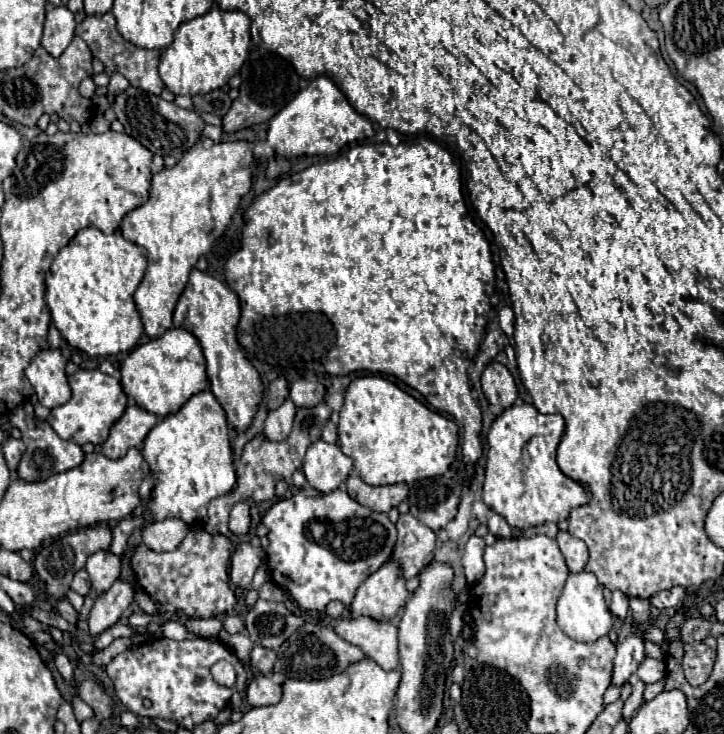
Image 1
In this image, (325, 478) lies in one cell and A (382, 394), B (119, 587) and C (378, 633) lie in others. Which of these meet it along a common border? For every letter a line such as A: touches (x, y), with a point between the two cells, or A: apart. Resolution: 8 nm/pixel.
A: touches (347, 455)
B: apart
C: apart

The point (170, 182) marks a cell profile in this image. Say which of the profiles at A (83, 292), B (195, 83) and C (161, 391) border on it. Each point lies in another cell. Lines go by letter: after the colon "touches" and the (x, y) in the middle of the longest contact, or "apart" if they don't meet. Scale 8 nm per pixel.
A: touches (140, 280)
B: apart
C: touches (160, 334)

